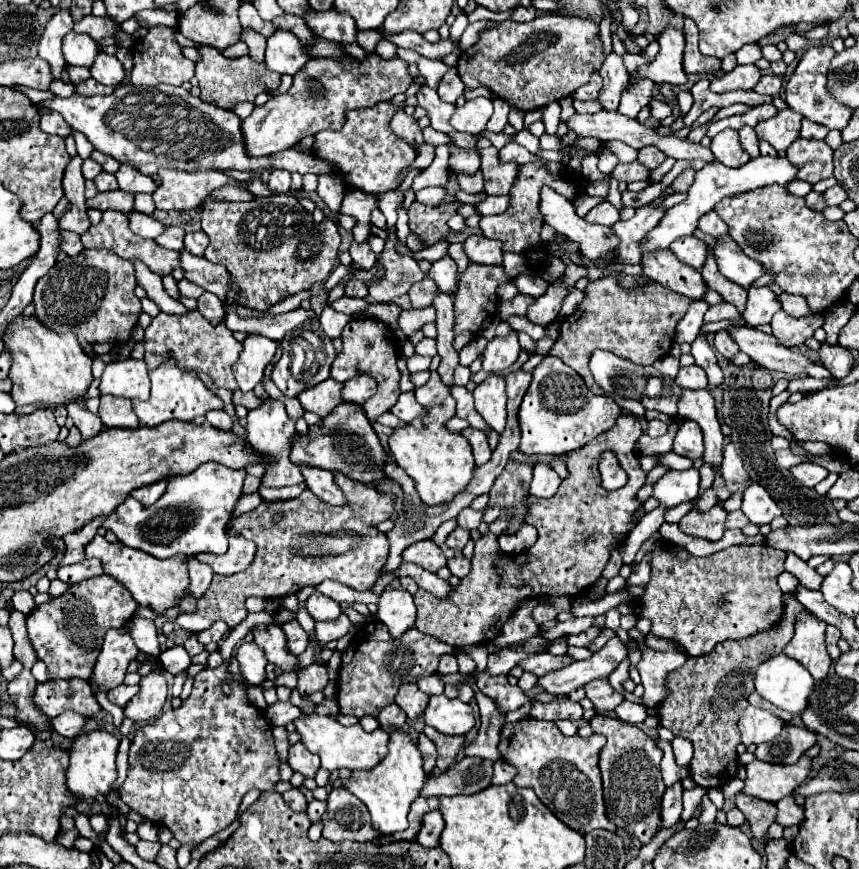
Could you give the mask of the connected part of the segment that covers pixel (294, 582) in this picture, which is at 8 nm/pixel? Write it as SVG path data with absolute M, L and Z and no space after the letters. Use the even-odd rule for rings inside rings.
M333 474L333 478L345 494L345 506L329 506L313 492L305 490L293 500L265 502L253 512L239 516L231 526L231 534L241 532L247 540L257 544L253 564L233 576L215 574L209 590L197 600L197 612L187 614L187 620L179 620L177 616L177 624L189 632L201 632L213 622L223 620L233 628L243 620L243 604L249 596L283 598L307 586L317 586L323 580L337 580L361 592L369 590L389 552L387 536L375 526L393 516L395 496L391 492L381 492L373 484L353 482L351 478L345 478L345 474ZM275 516L281 516L281 520L275 522ZM317 534L331 536L317 538Z

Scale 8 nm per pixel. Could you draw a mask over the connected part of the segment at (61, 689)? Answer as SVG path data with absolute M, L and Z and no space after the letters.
M81 678L37 684L33 700L39 710L47 714L47 718L55 718L65 710L75 710L85 718L93 718L101 710L91 690L91 684Z

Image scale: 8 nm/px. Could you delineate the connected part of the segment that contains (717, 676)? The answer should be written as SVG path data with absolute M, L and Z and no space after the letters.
M785 596L783 616L769 630L757 632L743 640L727 640L719 642L709 654L699 658L687 656L687 662L673 670L667 676L667 696L657 704L659 724L669 728L675 736L689 738L693 742L695 754L689 764L691 778L697 786L715 788L731 782L737 776L737 752L735 748L741 742L741 732L737 728L739 716L749 706L747 696L755 690L753 674L757 666L771 658L773 654L781 654L787 642L793 638L793 622L797 614L807 608L793 596Z

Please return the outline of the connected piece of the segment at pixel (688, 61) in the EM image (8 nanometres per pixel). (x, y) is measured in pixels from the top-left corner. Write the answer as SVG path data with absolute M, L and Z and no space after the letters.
M685 18L685 26L683 26L685 38L687 38L687 46L685 46L685 54L683 54L683 66L687 74L703 74L703 72L717 72L721 68L721 60L719 58L711 58L711 56L703 56L697 48L697 24L691 18Z

